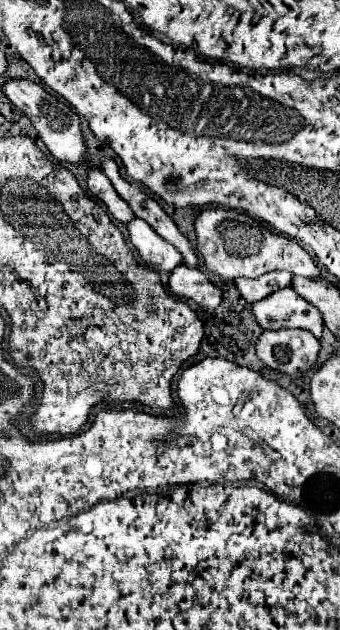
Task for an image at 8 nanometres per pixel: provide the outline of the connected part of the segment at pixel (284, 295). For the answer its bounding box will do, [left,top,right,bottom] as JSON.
[252,288,324,338]

